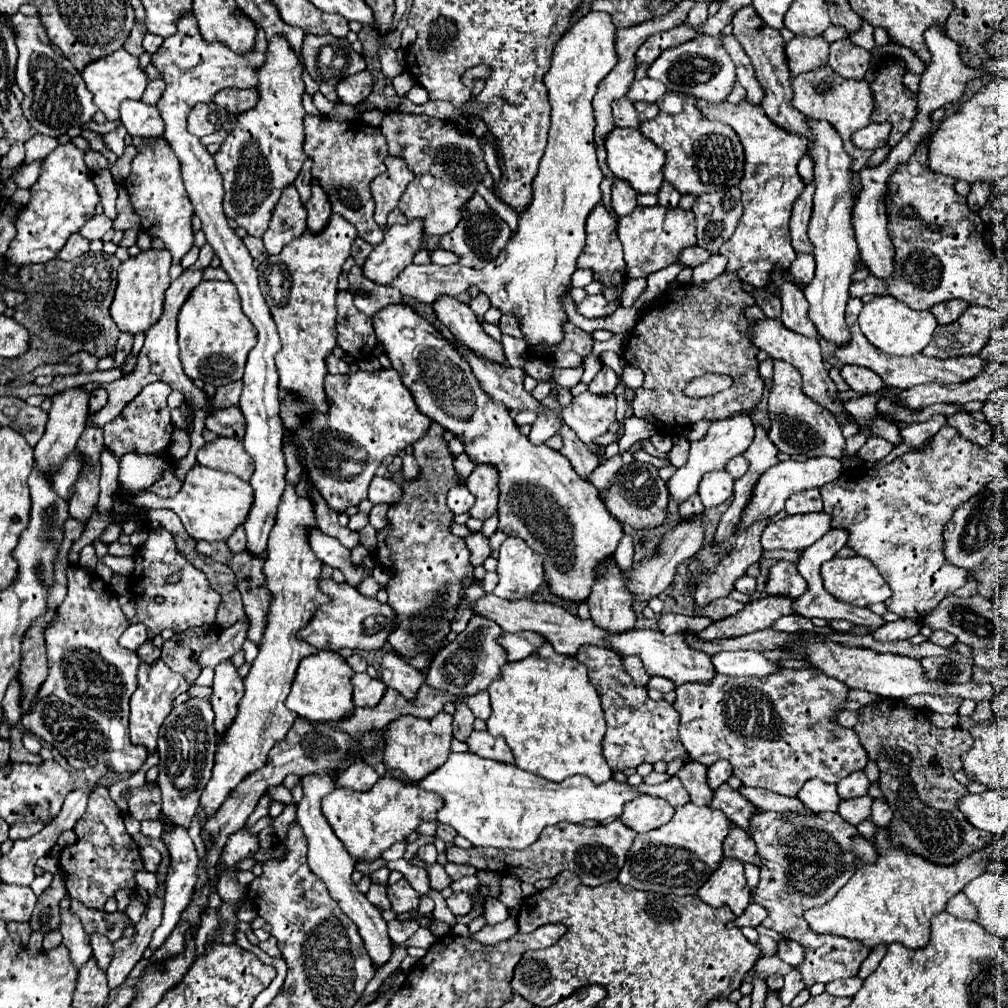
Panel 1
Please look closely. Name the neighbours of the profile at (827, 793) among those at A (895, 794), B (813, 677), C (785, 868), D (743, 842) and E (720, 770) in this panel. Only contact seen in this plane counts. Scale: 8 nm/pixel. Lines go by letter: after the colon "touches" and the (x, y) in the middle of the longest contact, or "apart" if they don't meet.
A: apart
B: touches (813, 778)
C: touches (825, 811)
D: apart
E: apart

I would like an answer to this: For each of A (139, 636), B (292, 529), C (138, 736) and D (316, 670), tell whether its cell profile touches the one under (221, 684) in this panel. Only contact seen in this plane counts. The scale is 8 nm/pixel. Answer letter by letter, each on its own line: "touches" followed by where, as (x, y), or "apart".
A: apart
B: touches (236, 707)
C: touches (213, 677)
D: apart

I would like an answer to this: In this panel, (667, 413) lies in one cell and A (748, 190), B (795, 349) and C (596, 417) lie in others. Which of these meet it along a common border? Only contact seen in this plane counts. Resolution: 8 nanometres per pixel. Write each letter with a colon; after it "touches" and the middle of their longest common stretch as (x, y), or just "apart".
A: touches (736, 274)
B: touches (752, 340)
C: apart

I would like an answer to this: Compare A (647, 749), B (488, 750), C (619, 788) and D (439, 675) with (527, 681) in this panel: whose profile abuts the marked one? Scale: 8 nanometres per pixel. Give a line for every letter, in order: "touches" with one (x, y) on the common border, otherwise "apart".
A: touches (601, 709)
B: touches (506, 742)
C: touches (562, 779)
D: touches (498, 677)

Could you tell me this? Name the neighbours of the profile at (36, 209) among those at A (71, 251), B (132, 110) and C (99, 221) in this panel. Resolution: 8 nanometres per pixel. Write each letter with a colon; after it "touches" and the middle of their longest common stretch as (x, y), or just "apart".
A: touches (66, 241)
B: apart
C: touches (86, 221)

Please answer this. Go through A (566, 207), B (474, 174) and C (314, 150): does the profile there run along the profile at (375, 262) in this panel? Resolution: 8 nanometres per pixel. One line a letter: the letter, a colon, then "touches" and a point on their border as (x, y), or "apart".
A: touches (400, 273)
B: touches (422, 224)
C: touches (381, 240)

